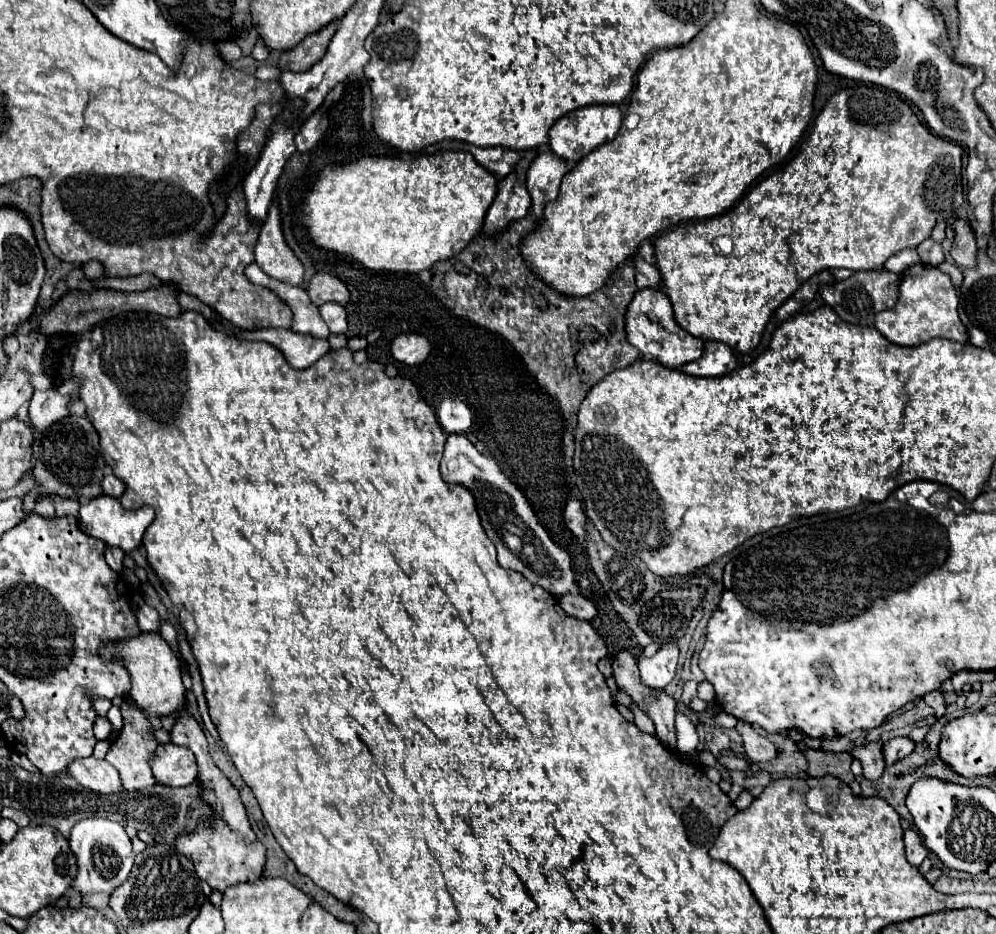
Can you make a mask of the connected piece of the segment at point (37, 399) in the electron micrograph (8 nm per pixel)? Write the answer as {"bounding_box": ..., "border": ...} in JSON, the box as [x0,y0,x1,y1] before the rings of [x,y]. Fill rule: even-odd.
{"bounding_box":[30,388,70,430],"border":[[[54,388],[50,390],[36,390],[30,400],[30,424],[36,430],[46,430],[50,424],[68,416],[68,402],[70,396],[62,396]]]}

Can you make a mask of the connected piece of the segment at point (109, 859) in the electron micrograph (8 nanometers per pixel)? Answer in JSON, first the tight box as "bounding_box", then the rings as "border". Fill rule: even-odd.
{"bounding_box":[70,818,134,896],"border":[[[88,818],[78,822],[70,832],[70,848],[78,860],[78,876],[74,880],[74,888],[80,892],[80,896],[90,892],[112,894],[128,878],[134,864],[132,844],[122,824],[106,818]]]}

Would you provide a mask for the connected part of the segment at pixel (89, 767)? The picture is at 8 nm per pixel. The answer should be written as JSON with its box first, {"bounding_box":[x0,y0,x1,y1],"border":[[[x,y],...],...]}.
{"bounding_box":[68,756,122,794],"border":[[[94,756],[90,758],[76,758],[74,762],[68,764],[68,774],[76,778],[82,786],[96,790],[100,794],[110,794],[110,792],[120,792],[122,782],[118,776],[118,770],[110,766],[106,760],[98,760]]]}

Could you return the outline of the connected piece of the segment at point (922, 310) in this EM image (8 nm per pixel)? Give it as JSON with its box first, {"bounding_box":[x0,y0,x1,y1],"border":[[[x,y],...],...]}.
{"bounding_box":[876,264,968,346],"border":[[[916,264],[904,272],[898,288],[898,302],[894,308],[876,316],[876,328],[898,346],[920,346],[932,338],[946,338],[960,344],[968,342],[968,332],[958,318],[958,292],[950,276],[934,266]]]}

